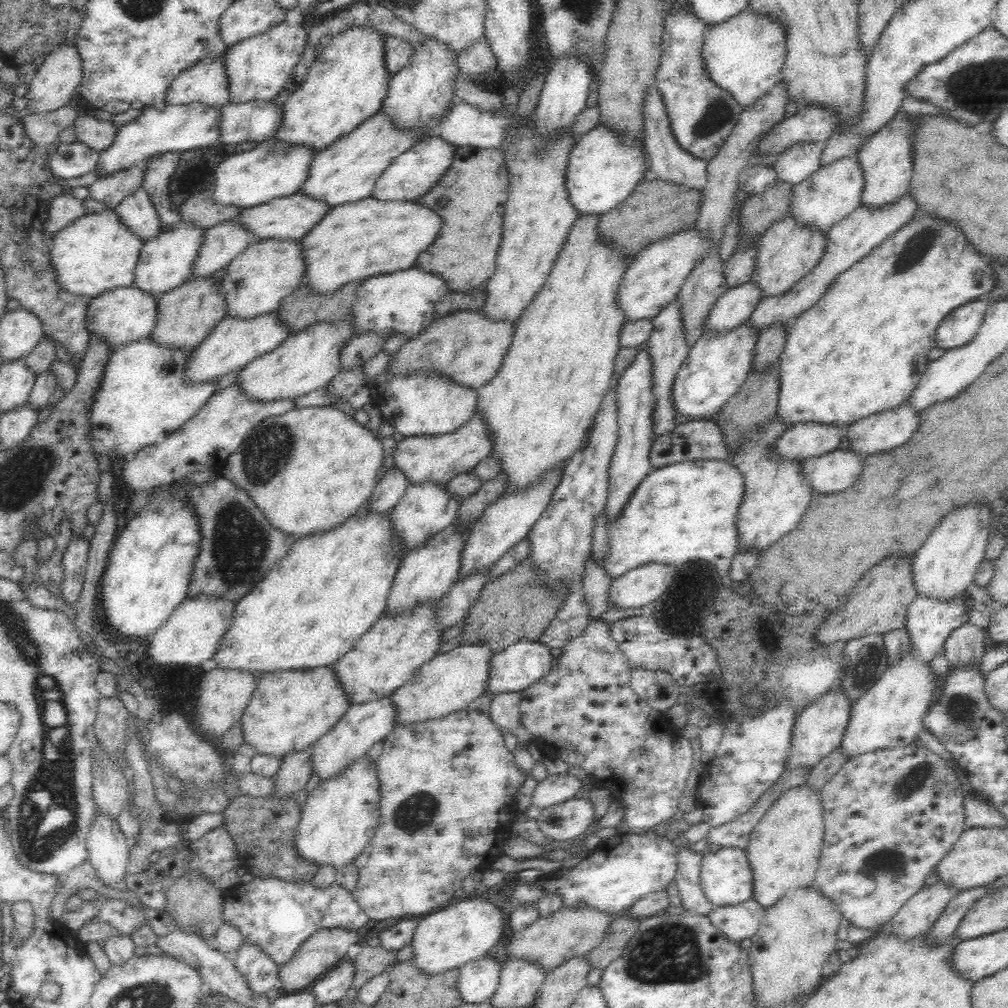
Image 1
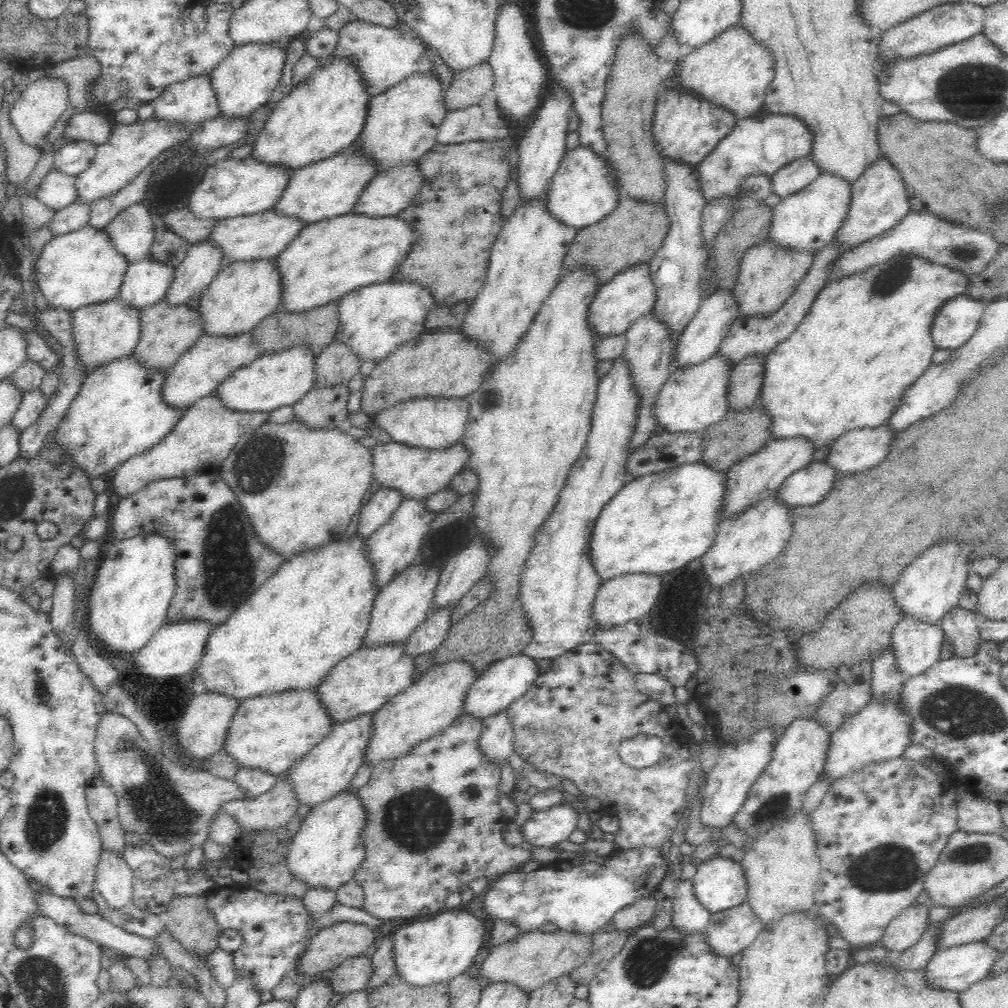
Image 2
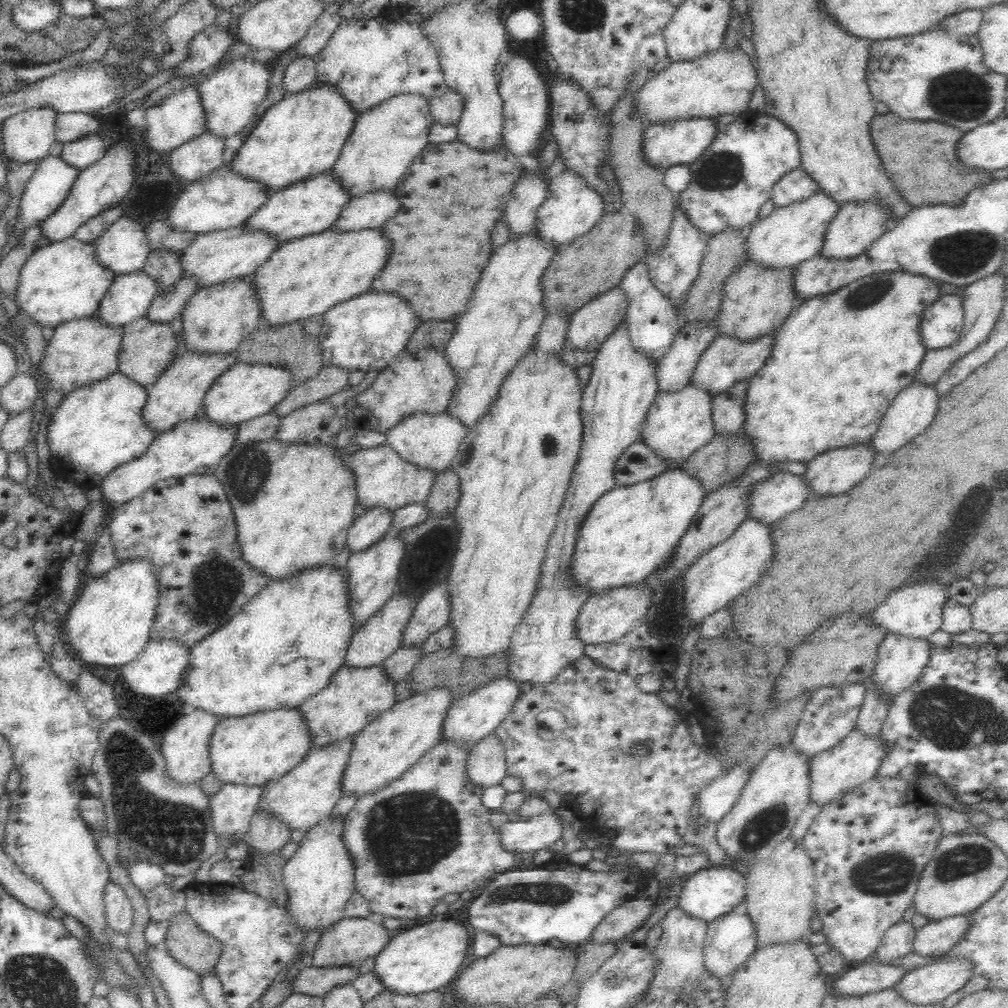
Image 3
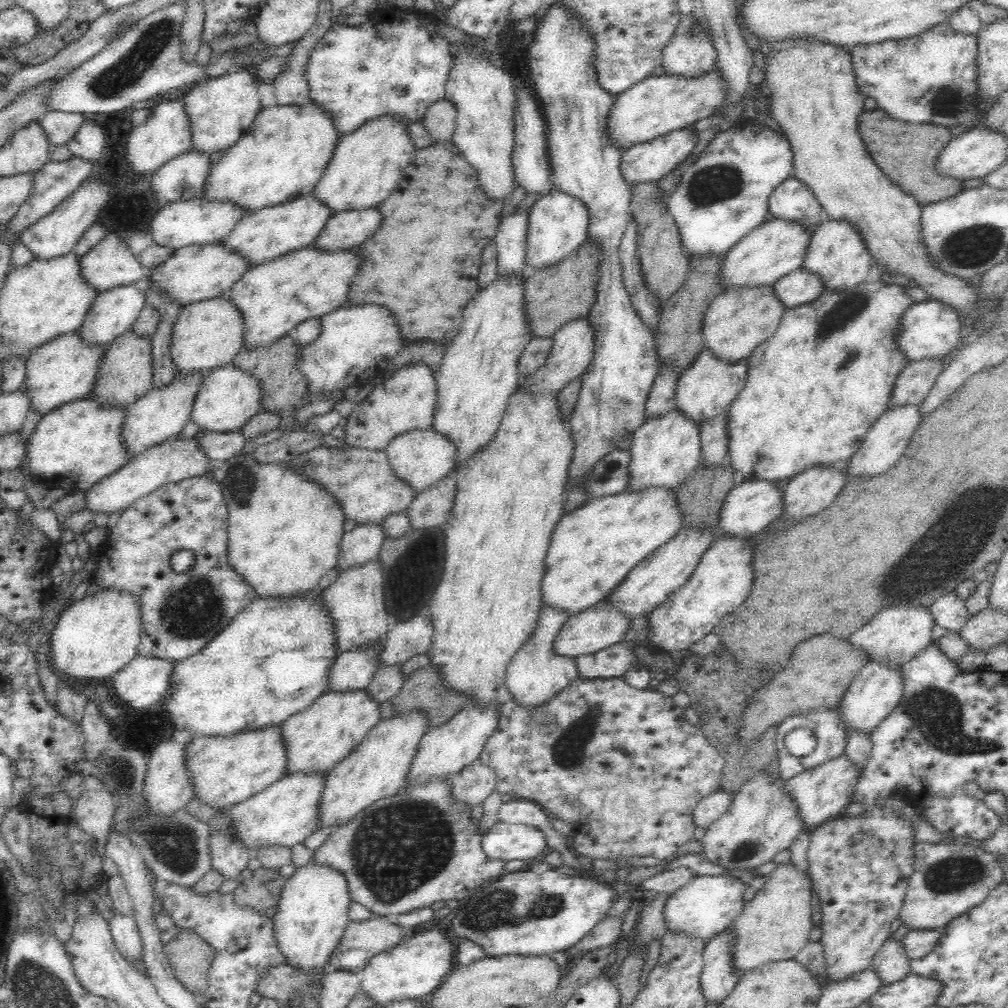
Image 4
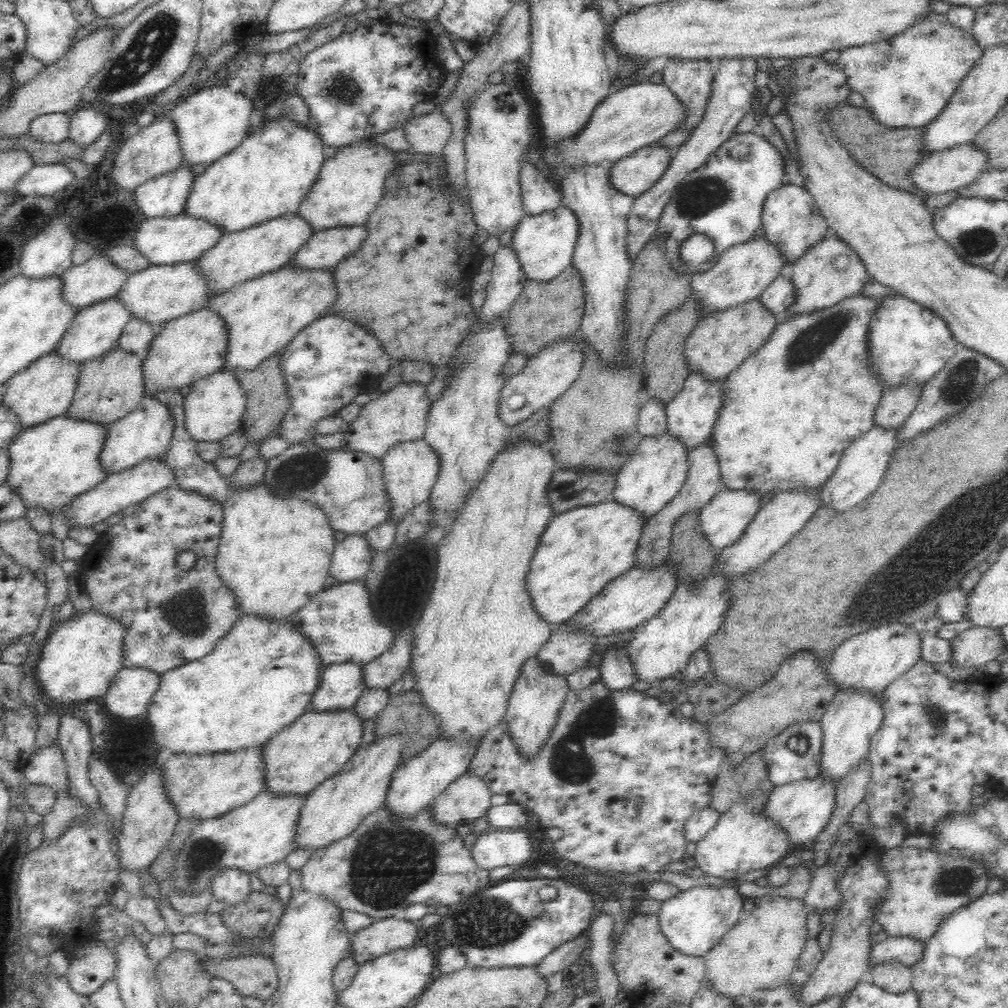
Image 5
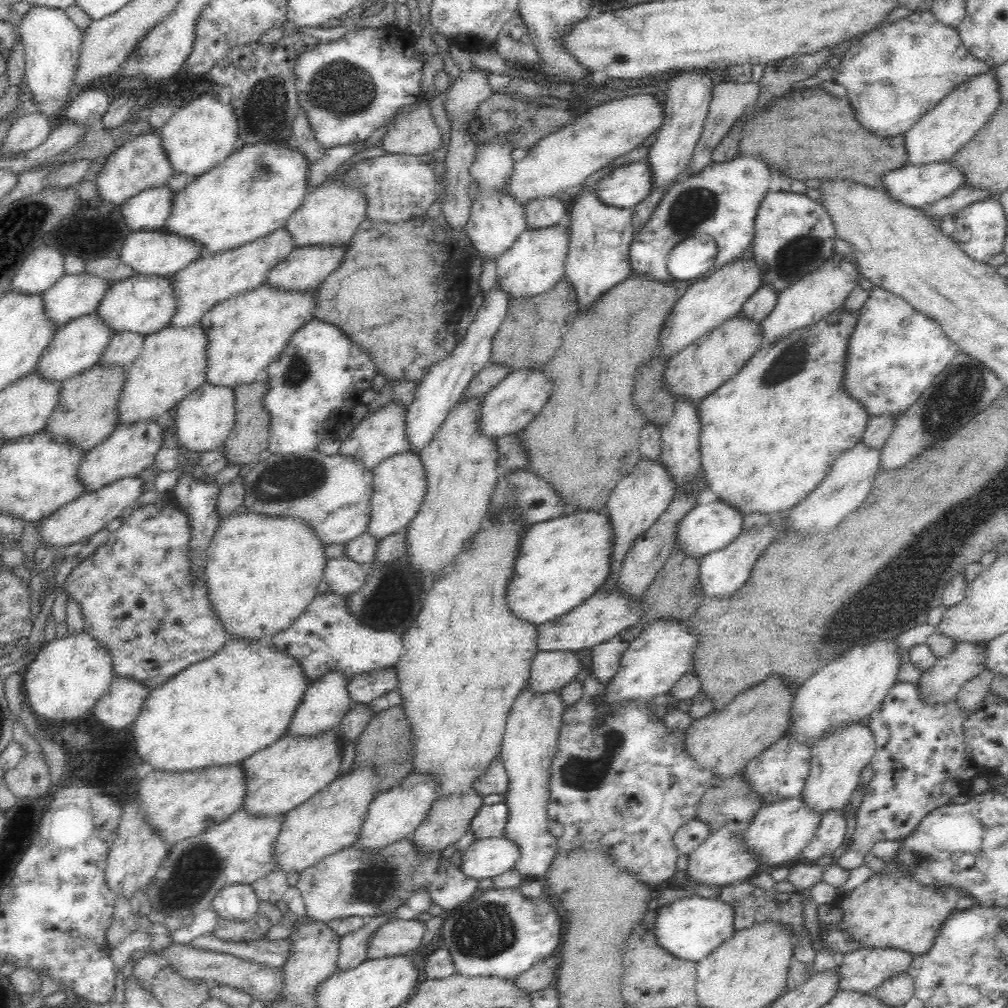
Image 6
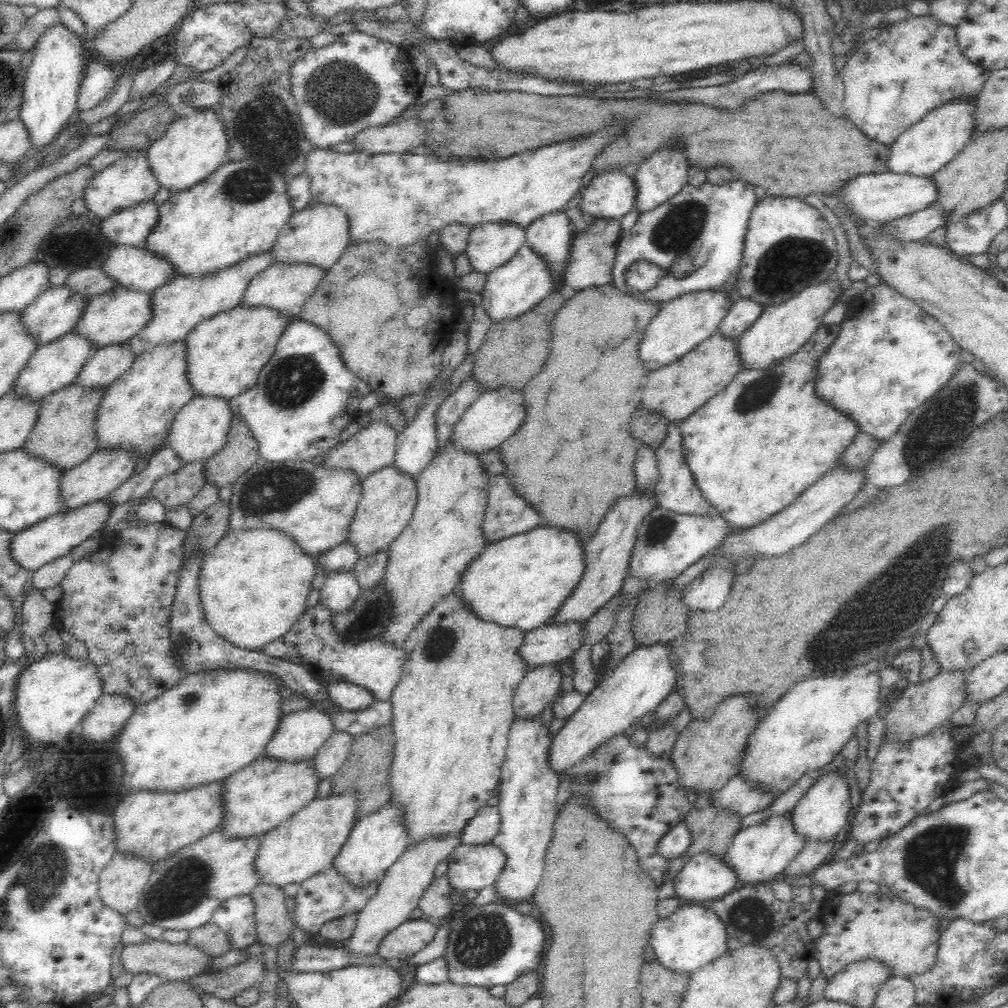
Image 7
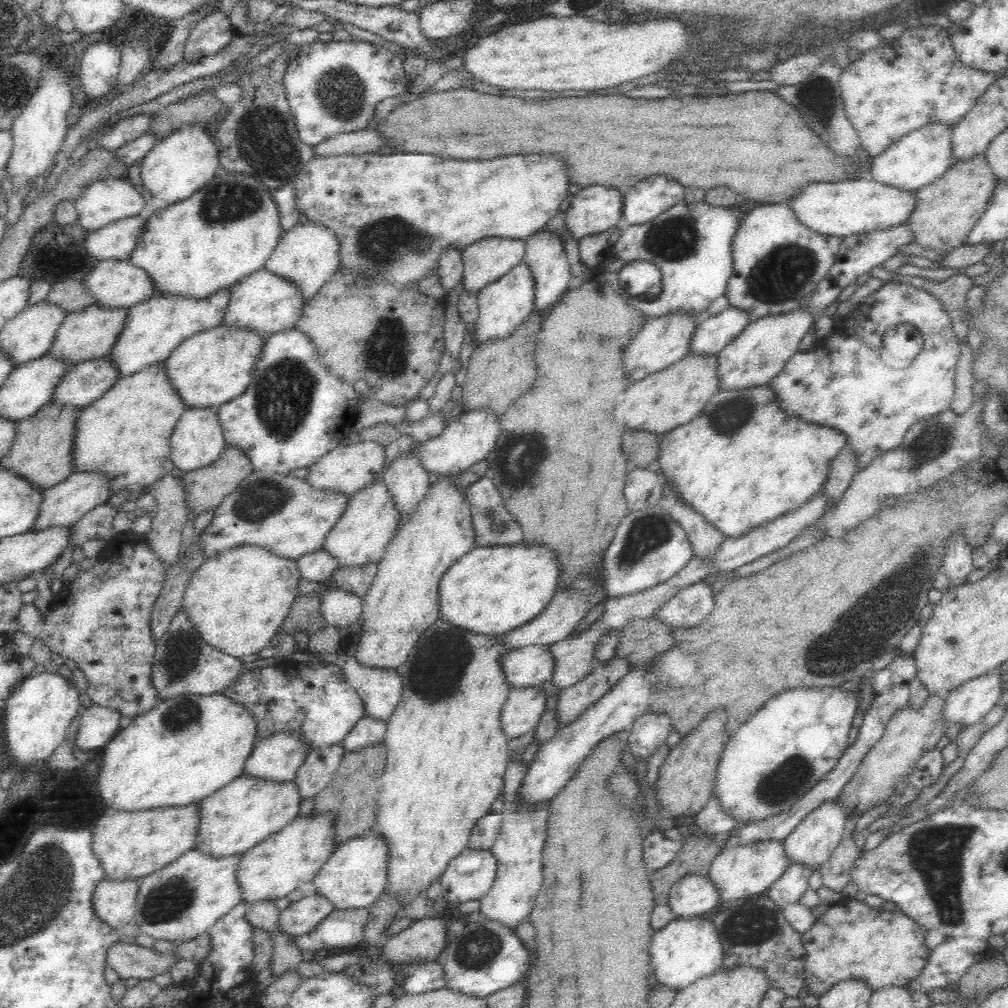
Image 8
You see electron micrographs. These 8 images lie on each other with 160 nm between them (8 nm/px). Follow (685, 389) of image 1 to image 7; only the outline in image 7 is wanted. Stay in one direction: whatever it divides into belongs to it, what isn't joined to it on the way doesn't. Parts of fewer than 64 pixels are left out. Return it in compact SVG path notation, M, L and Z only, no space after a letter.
M648 491L645 495L632 492L613 502L597 531L588 539L590 542L585 544L586 563L582 579L548 624L561 625L562 622L587 620L620 590L627 577L632 548L638 537L638 526L656 506L655 491Z

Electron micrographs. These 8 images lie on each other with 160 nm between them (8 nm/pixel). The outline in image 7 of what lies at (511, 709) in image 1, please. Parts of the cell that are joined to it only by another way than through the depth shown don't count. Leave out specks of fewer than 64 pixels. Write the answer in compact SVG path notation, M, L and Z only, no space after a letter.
M446 834L444 838L428 838L425 841L413 842L402 856L388 868L384 878L379 881L376 895L368 899L364 908L359 909L358 920L352 936L344 941L344 949L353 954L373 955L378 952L381 940L392 929L410 919L411 912L417 908L419 900L425 894L433 879L434 868L439 862L446 860L455 847L462 843L459 834Z

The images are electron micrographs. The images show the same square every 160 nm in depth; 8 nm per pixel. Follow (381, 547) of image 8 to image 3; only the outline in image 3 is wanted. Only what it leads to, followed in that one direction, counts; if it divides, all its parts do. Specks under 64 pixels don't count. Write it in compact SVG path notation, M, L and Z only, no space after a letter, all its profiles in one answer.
M446 411L414 412L387 428L384 433L387 438L386 444L395 448L404 459L422 467L446 470L457 455L460 441L466 436L467 428L460 422L460 418Z

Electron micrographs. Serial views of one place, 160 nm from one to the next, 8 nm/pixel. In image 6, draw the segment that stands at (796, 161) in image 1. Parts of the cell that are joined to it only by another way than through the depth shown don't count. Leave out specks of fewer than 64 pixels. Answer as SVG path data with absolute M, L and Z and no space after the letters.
M770 190L758 208L752 240L752 256L763 270L763 284L771 285L779 293L806 273L820 268L834 256L835 238L832 217L823 206L805 194Z

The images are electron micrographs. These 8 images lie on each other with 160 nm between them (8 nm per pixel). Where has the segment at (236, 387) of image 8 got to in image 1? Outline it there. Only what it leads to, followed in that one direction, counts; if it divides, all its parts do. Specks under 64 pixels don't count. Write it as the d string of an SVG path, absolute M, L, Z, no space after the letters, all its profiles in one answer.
M368 196L356 202L332 207L312 230L302 237L308 259L306 280L325 293L352 280L392 273L416 265L418 256L434 244L444 218L432 206L416 200L381 200Z

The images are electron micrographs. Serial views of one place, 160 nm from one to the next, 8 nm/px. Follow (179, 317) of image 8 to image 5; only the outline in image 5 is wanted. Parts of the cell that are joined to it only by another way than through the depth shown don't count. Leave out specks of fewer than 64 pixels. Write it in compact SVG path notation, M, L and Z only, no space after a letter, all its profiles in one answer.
M298 212L285 217L276 217L255 225L240 229L238 232L223 233L220 240L198 259L199 269L211 287L211 297L234 288L241 282L253 277L288 266L295 252L312 236L311 225Z

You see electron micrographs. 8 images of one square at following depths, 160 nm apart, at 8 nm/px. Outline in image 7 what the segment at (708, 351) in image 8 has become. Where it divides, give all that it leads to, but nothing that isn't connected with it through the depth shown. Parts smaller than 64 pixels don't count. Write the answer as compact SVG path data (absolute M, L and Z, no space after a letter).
M736 298L719 327L716 328L716 333L722 333L724 337L738 338L755 323L764 309L763 304L755 300Z

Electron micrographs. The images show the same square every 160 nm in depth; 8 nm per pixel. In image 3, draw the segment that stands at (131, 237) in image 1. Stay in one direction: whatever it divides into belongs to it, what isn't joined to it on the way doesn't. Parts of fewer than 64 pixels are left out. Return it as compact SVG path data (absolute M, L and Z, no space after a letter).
M70 235L29 253L21 271L16 301L40 326L54 327L65 320L94 315L116 278L116 272L96 255L93 241Z

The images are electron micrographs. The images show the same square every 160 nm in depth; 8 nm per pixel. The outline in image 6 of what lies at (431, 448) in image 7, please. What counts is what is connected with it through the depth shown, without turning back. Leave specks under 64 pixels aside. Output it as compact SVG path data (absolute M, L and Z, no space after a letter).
M496 282L491 291L484 296L474 322L468 327L464 338L455 345L450 356L431 366L428 374L418 382L414 400L406 408L406 439L410 441L411 445L408 451L423 452L425 445L433 439L437 429L448 418L452 407L460 401L462 392L470 380L489 364L492 340L506 316L509 302L511 298L502 289L502 282Z

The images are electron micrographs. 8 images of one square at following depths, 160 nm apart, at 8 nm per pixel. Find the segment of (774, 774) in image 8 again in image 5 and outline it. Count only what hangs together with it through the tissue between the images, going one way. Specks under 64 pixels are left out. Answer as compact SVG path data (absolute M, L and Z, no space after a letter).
M894 621L872 628L858 636L848 638L840 644L826 665L827 677L831 683L839 686L839 691L867 690L870 694L882 694L893 681L904 676L912 665L920 661L921 634L910 625Z

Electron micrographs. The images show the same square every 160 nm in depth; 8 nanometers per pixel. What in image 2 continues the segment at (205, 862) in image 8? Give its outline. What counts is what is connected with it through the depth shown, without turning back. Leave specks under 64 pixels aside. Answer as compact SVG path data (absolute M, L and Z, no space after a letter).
M373 712L360 713L352 718L333 723L328 736L316 744L312 751L294 763L288 770L290 783L296 787L300 804L318 804L331 799L349 786L358 767L366 760L367 749L374 736L375 716Z

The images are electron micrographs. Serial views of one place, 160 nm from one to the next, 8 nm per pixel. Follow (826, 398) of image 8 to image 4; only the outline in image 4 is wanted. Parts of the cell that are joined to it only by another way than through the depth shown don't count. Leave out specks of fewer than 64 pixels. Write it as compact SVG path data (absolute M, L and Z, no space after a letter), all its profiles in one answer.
M928 298L925 301L916 302L914 306L908 308L907 312L904 312L903 328L899 336L900 347L908 351L910 361L943 357L957 345L960 329L961 316L954 305L944 303L942 299Z

